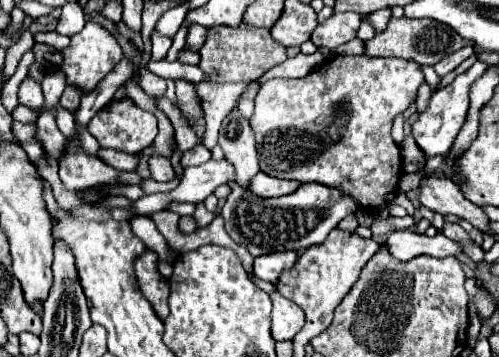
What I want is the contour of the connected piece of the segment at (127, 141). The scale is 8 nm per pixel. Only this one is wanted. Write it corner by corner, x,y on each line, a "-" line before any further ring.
124,97
124,99
112,99
104,109
100,109
100,113
96,113
96,117
92,117
92,121
88,123
88,131
92,137
96,137
96,141
104,149
140,153
158,135
158,121
154,113
140,109
130,97

